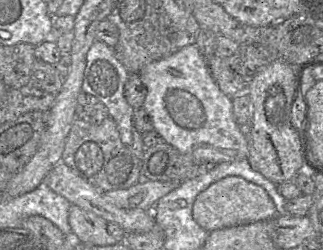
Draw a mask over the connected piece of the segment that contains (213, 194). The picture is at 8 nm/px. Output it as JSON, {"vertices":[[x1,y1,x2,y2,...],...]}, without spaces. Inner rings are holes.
{"vertices":[[237,176,220,179,199,193,193,203,192,213,196,223,208,232,277,216,276,207,268,193,262,187]]}

